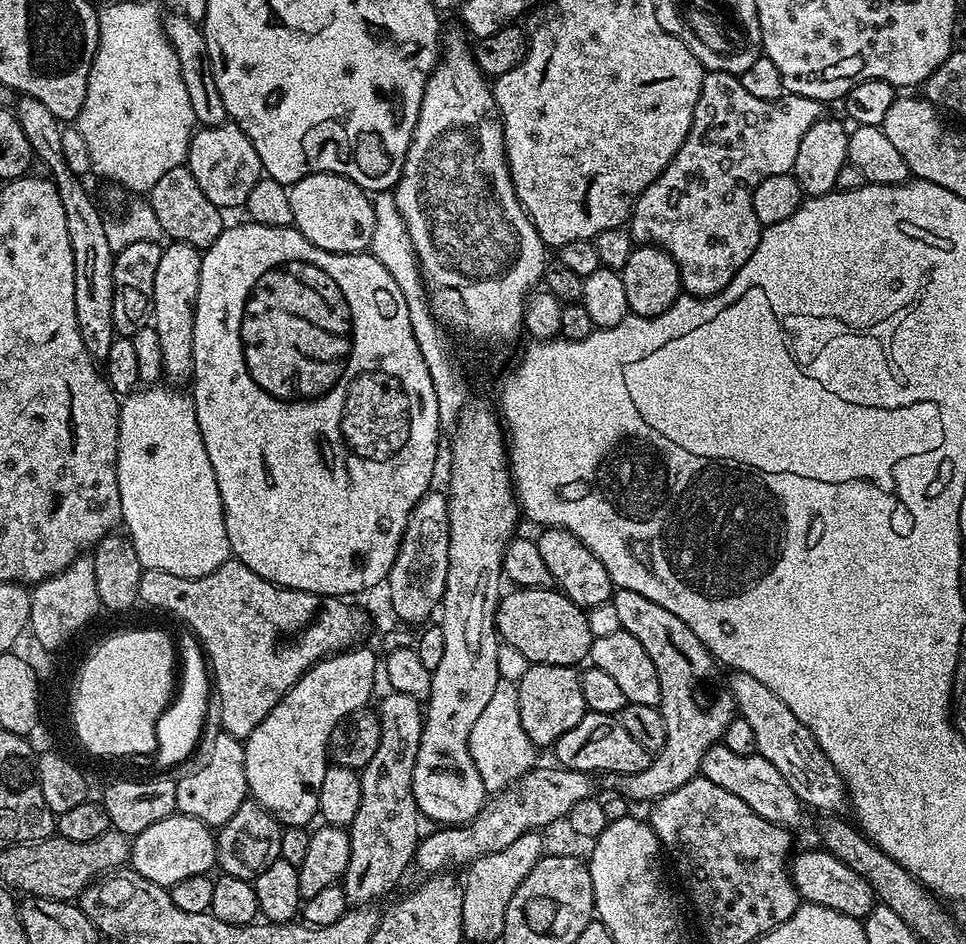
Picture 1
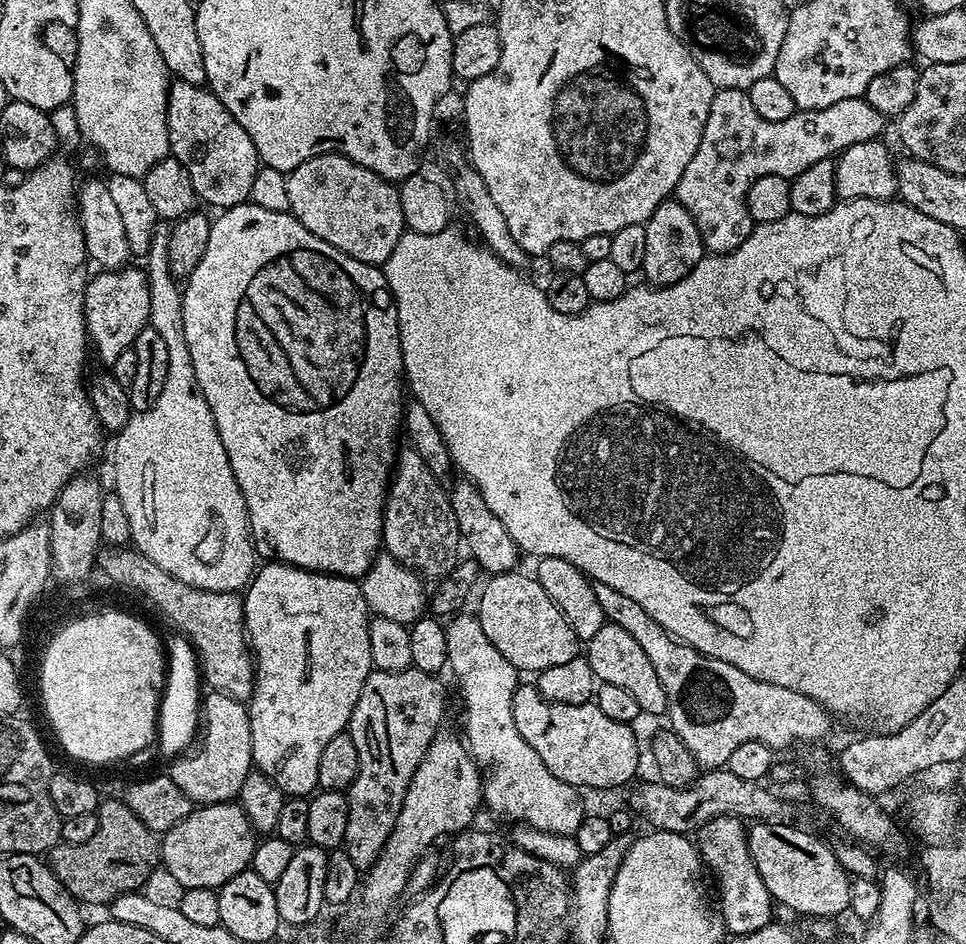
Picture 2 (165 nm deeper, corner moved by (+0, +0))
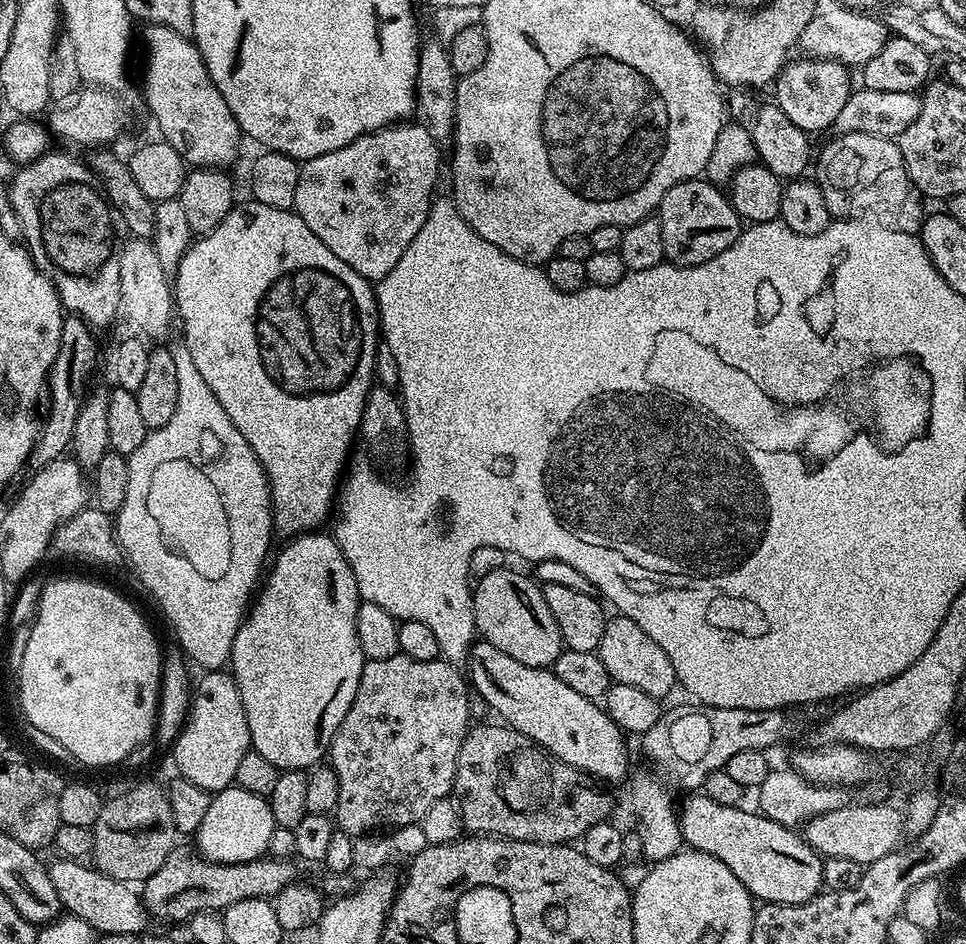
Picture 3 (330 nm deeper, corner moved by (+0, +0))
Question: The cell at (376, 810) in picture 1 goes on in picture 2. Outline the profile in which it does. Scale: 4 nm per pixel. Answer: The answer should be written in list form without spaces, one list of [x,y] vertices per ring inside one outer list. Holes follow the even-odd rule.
[[[414,667],[401,672],[374,670],[362,686],[362,694],[358,694],[358,702],[350,714],[346,731],[354,746],[358,746],[360,769],[352,785],[346,789],[350,818],[346,821],[346,838],[342,848],[350,854],[354,866],[362,870],[371,868],[382,854],[390,834],[396,828],[406,790],[414,778],[414,770],[418,770],[430,742],[436,733],[441,731],[443,724],[440,723],[444,720],[444,703],[447,702],[448,696],[444,693],[444,684],[440,679],[439,675]]]

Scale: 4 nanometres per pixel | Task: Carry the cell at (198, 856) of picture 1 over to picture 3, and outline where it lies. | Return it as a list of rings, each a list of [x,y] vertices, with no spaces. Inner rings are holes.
[[[235,786],[223,788],[221,792],[213,795],[210,810],[206,810],[206,814],[202,818],[202,826],[198,826],[198,830],[194,833],[194,840],[197,844],[195,847],[200,855],[205,856],[207,860],[215,864],[237,864],[238,862],[259,860],[267,853],[270,846],[270,834],[274,834],[275,829],[276,819],[265,797],[250,794],[250,790],[245,788]]]

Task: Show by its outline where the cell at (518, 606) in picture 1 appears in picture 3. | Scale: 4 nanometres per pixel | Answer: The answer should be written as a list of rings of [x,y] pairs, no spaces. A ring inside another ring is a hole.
[[[511,566],[486,574],[477,579],[471,589],[470,607],[483,643],[498,646],[502,654],[510,654],[510,658],[525,666],[551,668],[565,649],[564,639],[560,636],[558,622],[554,622],[554,614],[550,614],[550,606],[546,606],[543,587],[528,576],[515,572]]]

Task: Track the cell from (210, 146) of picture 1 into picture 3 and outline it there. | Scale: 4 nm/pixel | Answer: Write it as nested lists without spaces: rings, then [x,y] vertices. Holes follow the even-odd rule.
[[[149,24],[143,30],[144,48],[148,51],[148,57],[144,60],[144,104],[160,127],[159,135],[167,144],[174,146],[174,150],[182,154],[185,165],[193,169],[231,169],[240,152],[242,133],[234,114],[230,114],[230,106],[226,106],[226,98],[218,94],[218,86],[214,86],[210,78],[206,62],[202,62],[202,54],[188,36],[174,30],[157,24]]]

